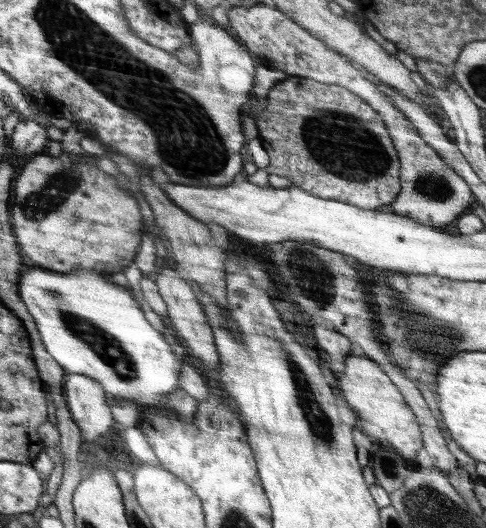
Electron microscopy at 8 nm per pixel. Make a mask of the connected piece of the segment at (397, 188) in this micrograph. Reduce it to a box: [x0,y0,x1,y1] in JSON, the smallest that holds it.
[245,76,403,210]

